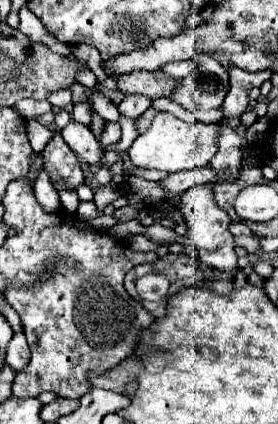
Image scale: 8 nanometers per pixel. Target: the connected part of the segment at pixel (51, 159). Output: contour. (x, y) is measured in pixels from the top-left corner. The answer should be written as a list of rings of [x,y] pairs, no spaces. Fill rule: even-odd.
[[[60,133],[54,134],[49,145],[43,149],[45,173],[53,185],[63,185],[65,189],[79,189],[83,185],[83,173],[75,159],[75,153],[67,149]]]

